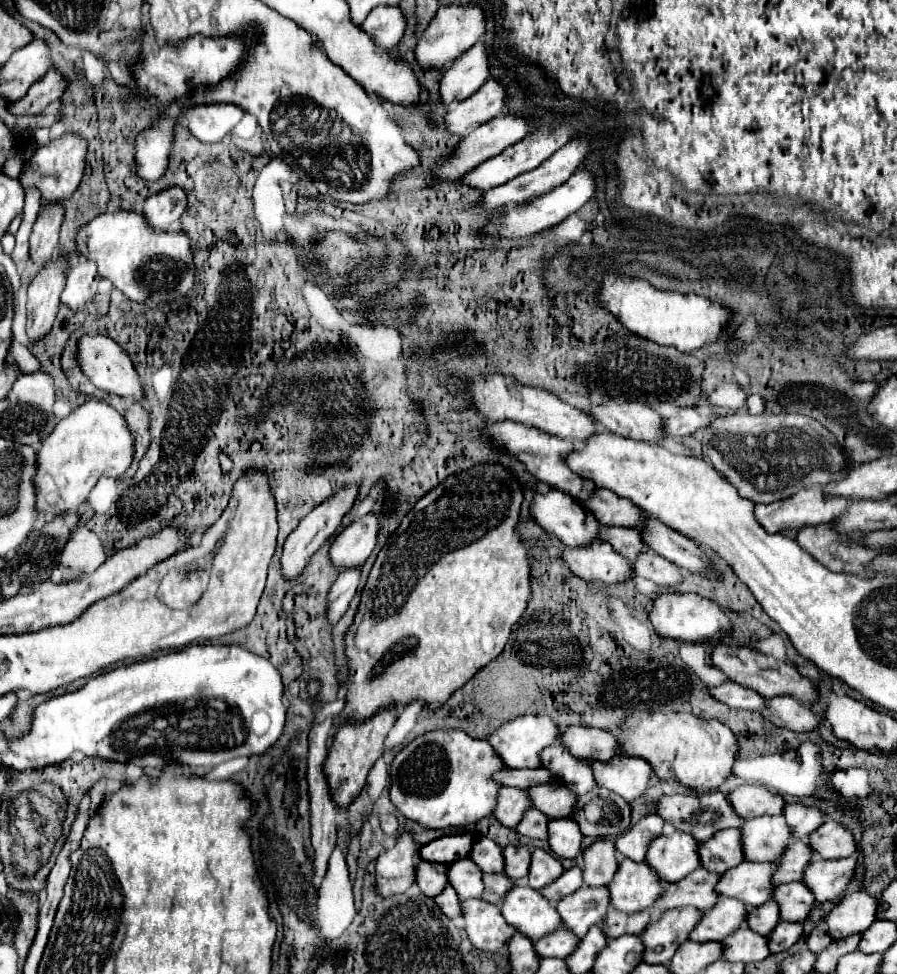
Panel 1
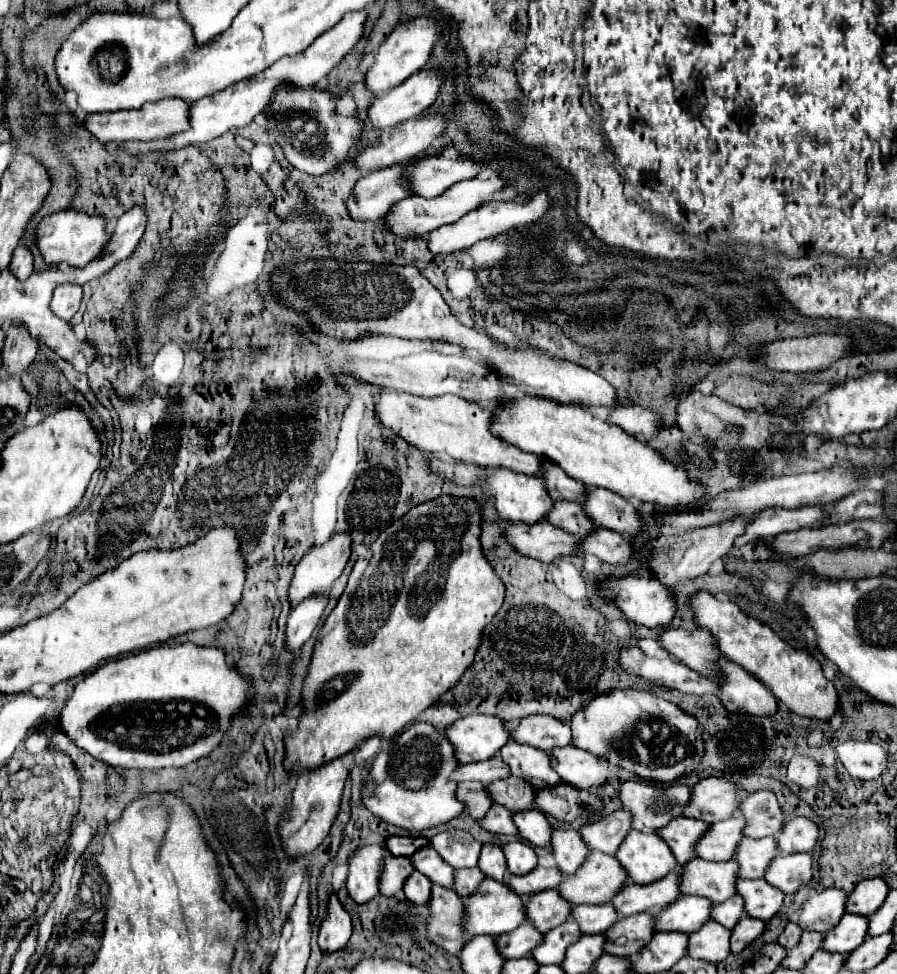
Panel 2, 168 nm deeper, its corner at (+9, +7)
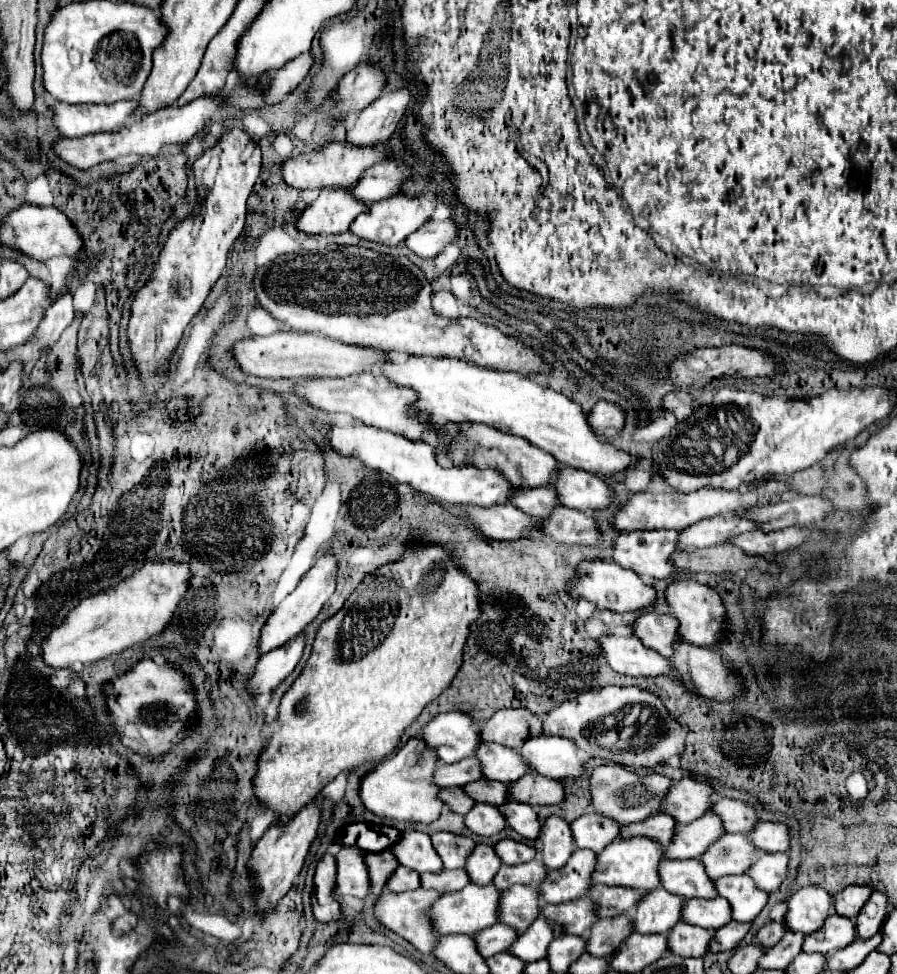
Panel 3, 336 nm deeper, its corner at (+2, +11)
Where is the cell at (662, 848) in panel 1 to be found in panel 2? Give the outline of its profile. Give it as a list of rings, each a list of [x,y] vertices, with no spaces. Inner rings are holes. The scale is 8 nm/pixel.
[[[630,830],[616,858],[620,858],[620,864],[636,884],[656,882],[678,866],[676,858],[672,858],[672,850],[668,850],[656,832]]]

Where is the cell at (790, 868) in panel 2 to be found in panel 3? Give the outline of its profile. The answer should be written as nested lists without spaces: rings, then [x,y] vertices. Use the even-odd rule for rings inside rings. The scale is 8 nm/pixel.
[[[763,854],[745,872],[765,892],[779,890],[787,872],[787,854]]]

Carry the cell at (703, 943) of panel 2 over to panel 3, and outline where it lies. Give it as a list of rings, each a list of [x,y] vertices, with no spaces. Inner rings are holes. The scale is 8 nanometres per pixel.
[[[679,922],[667,934],[667,952],[675,956],[695,956],[701,958],[707,952],[707,944],[715,930],[705,930],[699,926],[691,926]]]

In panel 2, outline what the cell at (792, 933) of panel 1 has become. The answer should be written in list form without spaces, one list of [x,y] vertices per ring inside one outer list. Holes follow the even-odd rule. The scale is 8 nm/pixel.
[[[742,918],[736,928],[732,930],[732,952],[738,954],[742,952],[748,944],[752,944],[758,936],[764,934],[768,922],[760,920],[760,918]]]

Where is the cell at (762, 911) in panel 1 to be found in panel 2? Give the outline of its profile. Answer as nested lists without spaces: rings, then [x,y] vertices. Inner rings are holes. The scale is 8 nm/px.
[[[732,896],[728,902],[714,904],[710,918],[714,918],[716,922],[720,922],[726,928],[736,926],[736,922],[740,922],[740,918],[744,918],[744,898]]]

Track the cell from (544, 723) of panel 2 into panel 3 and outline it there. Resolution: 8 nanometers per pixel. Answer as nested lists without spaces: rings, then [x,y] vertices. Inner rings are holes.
[[[503,708],[497,710],[487,722],[481,724],[483,742],[499,742],[503,746],[519,750],[521,744],[531,736],[541,736],[541,718],[533,716],[525,708]]]

